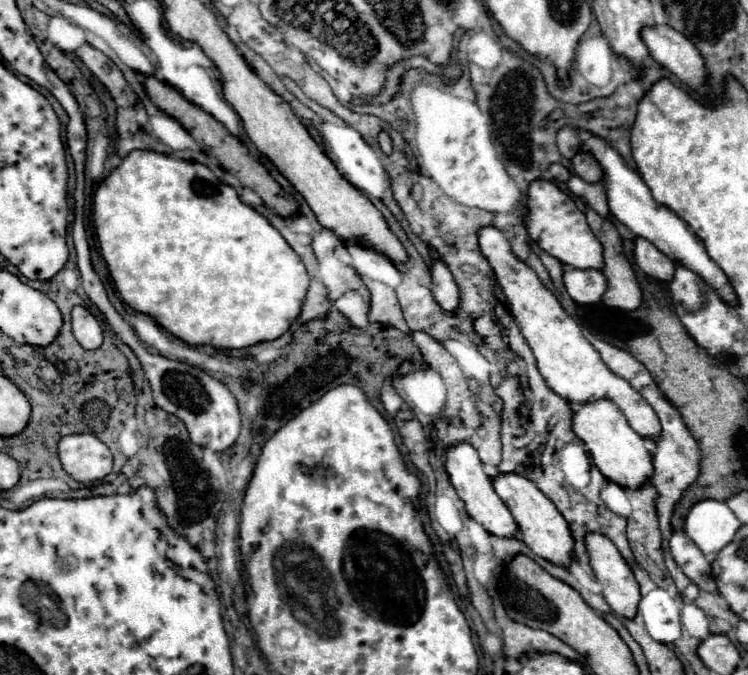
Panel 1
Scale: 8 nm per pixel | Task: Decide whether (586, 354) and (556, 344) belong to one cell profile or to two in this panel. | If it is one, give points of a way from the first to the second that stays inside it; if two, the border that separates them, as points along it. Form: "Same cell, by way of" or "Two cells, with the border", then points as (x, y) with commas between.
Same cell, by way of (566, 339)

